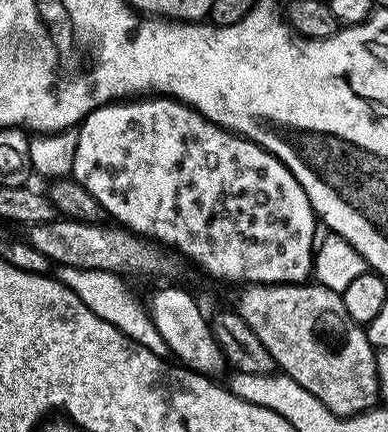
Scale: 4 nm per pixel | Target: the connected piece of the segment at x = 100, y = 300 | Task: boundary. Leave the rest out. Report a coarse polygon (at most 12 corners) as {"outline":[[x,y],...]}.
{"outline":[[61,267],[90,313],[160,359],[166,341],[121,276]]}

